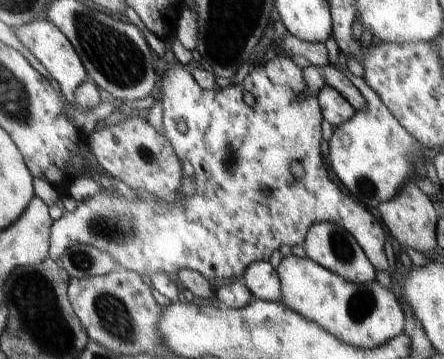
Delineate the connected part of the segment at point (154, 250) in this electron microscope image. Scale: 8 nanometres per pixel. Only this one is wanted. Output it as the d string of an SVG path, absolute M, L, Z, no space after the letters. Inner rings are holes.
M280 55L269 60L267 62L261 62L254 64L253 69L248 73L248 76L242 81L242 83L236 86L228 88L222 88L220 91L203 89L195 80L194 77L184 67L180 65L172 65L170 69L164 73L164 77L158 80L157 96L158 100L162 103L162 135L170 143L174 154L178 157L178 160L182 162L186 159L190 161L194 166L194 185L196 186L196 193L192 197L184 197L182 193L178 193L178 197L173 202L162 200L152 193L144 190L136 189L135 193L138 197L134 200L126 199L118 190L106 190L103 189L93 197L88 197L84 201L78 201L76 210L70 213L64 210L64 213L58 221L52 223L51 237L50 237L50 250L48 258L50 260L58 260L62 258L62 255L75 244L90 245L107 255L110 255L116 262L121 270L126 272L135 272L140 278L146 281L150 277L154 276L157 272L164 272L170 274L176 274L180 269L188 269L194 272L199 272L208 282L215 285L224 283L227 281L235 281L244 279L244 273L246 269L257 262L269 262L270 257L274 251L278 250L282 245L304 246L304 241L308 232L308 229L316 222L333 222L340 225L345 231L348 231L350 235L354 237L354 240L360 245L360 248L364 251L366 258L371 262L371 265L375 270L382 270L384 272L391 273L394 268L389 265L385 252L384 244L388 240L382 225L378 223L378 219L374 217L373 213L368 211L368 207L364 206L361 202L358 202L352 195L346 195L340 185L330 177L330 167L324 163L321 153L321 143L323 142L323 132L321 129L322 116L321 108L319 107L316 97L307 97L305 91L305 81L302 77L301 68L295 65L287 55ZM247 90L256 101L256 106L248 106L243 101L243 92ZM182 118L188 125L188 131L182 134L177 129L176 121ZM296 160L305 169L305 177L294 178L291 175L290 163ZM262 187L269 187L272 194L270 197L265 197L262 193Z

